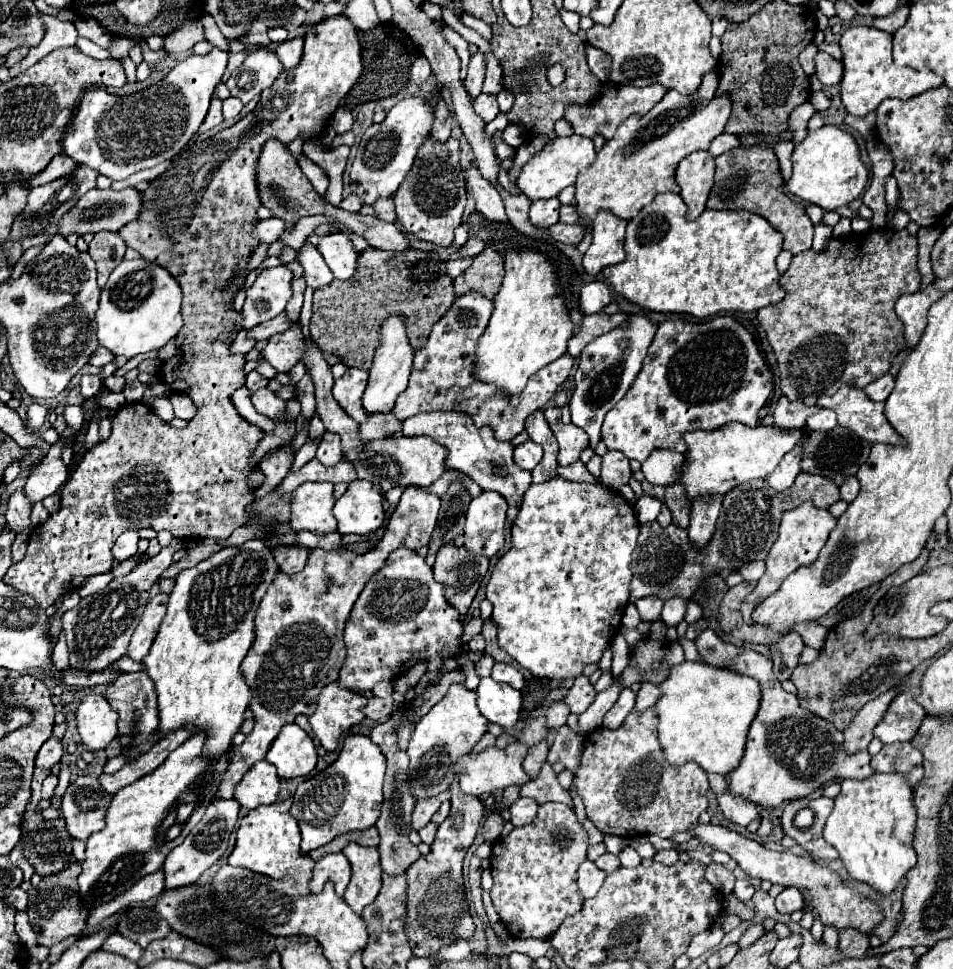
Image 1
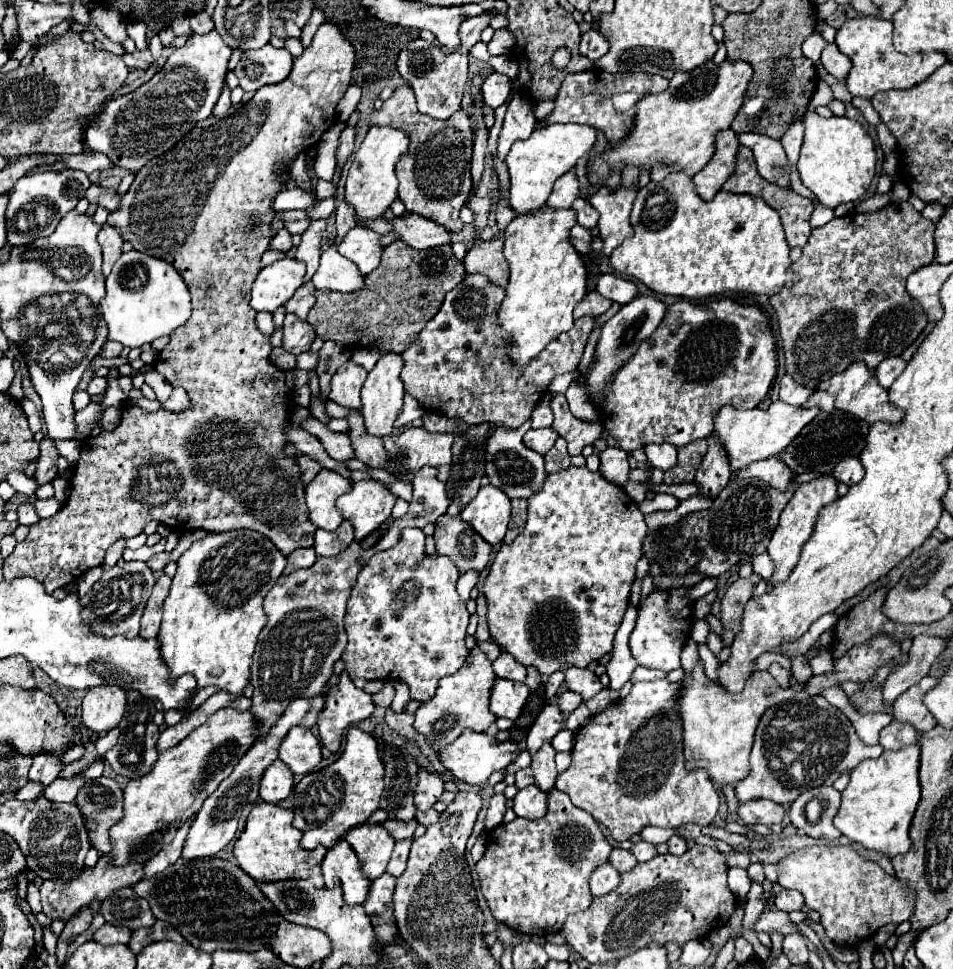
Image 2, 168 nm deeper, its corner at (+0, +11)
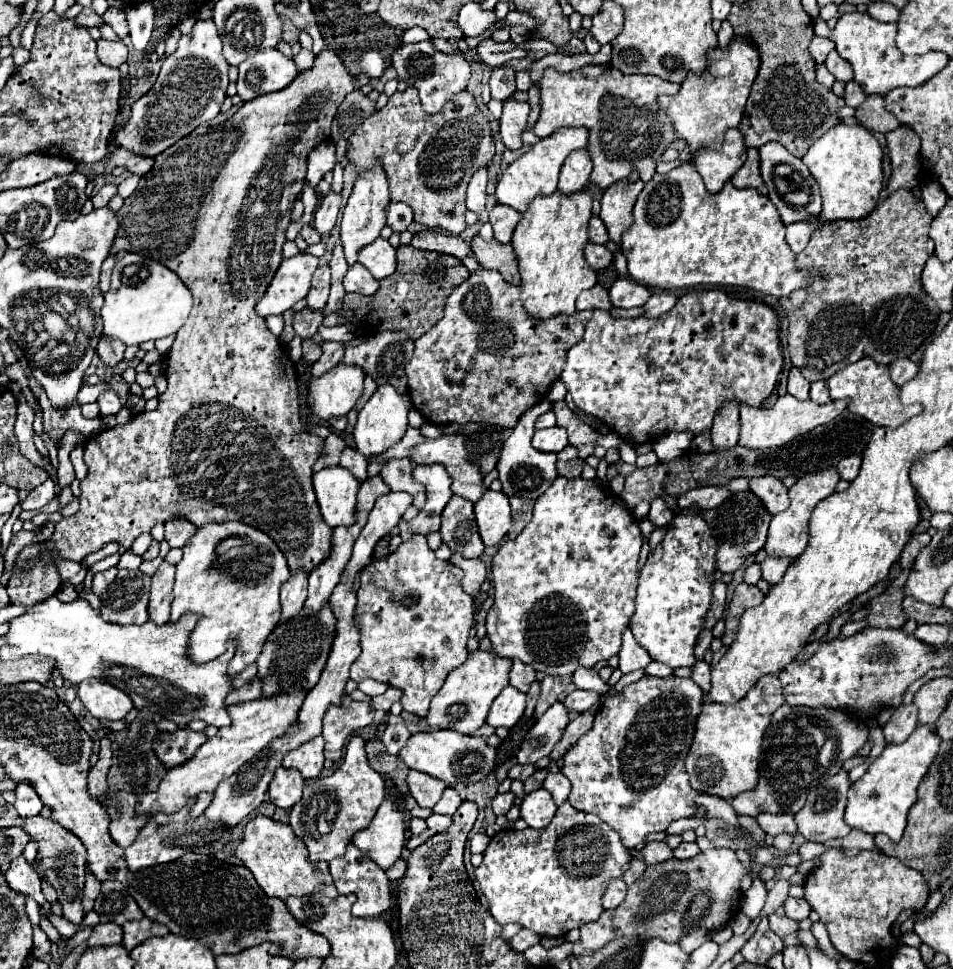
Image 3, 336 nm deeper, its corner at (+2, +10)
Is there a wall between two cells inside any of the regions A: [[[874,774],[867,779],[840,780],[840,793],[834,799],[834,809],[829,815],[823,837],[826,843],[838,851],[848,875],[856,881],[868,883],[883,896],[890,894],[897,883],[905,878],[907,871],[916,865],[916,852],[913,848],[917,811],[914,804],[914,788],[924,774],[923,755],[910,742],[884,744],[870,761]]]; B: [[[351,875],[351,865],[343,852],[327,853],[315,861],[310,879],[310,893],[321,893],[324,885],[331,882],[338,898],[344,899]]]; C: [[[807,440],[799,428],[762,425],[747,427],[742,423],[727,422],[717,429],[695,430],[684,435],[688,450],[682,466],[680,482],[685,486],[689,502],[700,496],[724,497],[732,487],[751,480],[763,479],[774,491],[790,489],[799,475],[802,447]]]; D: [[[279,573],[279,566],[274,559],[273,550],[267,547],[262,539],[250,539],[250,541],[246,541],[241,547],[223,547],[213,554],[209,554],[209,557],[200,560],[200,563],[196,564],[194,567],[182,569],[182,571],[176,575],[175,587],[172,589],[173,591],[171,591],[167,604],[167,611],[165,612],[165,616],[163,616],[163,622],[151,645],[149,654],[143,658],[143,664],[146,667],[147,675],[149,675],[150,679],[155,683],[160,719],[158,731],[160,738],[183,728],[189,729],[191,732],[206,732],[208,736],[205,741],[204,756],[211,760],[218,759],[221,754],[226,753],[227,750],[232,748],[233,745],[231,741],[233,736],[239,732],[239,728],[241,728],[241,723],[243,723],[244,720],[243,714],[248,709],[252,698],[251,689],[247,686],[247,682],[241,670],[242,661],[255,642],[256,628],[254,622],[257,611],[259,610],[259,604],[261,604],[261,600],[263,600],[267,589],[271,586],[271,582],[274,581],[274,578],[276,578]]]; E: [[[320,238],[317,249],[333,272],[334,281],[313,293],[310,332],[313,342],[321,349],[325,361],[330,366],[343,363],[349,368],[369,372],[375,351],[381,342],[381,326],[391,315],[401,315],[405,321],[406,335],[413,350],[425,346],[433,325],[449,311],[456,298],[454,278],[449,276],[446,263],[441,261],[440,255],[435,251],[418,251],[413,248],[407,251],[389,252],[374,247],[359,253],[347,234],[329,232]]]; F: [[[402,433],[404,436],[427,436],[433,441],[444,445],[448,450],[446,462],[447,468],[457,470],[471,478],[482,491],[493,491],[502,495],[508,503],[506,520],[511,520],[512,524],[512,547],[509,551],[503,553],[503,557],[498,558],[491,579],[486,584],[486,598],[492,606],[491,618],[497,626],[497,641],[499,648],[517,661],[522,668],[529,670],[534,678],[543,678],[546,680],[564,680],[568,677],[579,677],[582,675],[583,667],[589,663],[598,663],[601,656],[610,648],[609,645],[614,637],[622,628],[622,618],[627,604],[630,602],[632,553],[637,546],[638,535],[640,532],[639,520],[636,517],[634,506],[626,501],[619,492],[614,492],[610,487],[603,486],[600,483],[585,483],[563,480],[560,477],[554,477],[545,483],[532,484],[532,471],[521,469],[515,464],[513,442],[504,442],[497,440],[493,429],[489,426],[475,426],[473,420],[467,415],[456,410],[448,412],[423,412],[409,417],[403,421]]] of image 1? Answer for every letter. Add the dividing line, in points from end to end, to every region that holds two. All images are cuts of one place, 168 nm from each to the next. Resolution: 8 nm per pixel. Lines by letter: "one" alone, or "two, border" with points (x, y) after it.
A: two, border (874, 772), (901, 772), (914, 787)
B: one
C: two, border (806, 434), (780, 459), (774, 469), (763, 479)
D: one
E: two, border (360, 253), (357, 258), (355, 273), (352, 277), (347, 279), (334, 278)
F: two, border (532, 484), (524, 492), (514, 522)

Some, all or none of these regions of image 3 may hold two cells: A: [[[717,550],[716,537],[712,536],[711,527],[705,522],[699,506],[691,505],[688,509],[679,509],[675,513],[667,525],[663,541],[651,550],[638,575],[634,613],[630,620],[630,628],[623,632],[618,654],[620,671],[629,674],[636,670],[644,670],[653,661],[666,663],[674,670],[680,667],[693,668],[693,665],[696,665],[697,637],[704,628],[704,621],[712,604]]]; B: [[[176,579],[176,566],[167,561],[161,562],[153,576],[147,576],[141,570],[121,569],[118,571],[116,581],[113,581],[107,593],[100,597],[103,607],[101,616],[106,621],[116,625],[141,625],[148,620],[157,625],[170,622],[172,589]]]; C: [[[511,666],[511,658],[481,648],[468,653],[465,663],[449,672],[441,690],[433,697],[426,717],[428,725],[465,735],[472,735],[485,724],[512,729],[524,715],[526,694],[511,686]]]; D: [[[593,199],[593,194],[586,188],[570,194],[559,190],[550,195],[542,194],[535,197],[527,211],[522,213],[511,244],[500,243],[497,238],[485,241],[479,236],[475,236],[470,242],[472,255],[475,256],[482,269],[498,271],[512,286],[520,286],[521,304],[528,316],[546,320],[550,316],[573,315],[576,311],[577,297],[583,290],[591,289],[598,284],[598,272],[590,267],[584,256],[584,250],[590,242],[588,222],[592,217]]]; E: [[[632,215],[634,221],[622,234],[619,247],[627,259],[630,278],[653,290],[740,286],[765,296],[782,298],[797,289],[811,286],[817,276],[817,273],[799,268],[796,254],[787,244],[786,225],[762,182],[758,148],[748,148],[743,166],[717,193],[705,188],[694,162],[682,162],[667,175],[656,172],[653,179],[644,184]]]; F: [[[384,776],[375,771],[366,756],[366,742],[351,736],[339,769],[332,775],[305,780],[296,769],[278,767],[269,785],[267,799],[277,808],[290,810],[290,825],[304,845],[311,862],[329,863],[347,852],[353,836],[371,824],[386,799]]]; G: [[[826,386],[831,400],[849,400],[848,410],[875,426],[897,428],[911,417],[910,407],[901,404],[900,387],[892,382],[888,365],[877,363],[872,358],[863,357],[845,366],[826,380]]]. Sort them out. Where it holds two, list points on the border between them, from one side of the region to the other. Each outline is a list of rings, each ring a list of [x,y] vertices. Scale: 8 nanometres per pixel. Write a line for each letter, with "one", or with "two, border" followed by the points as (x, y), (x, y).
A: two, border (630, 627), (634, 638), (653, 660)
B: two, border (152, 576), (149, 583), (147, 603), (149, 619)
C: two, border (509, 685), (492, 700), (486, 717), (486, 723)
D: two, border (509, 244), (512, 246), (517, 260), (521, 280), (520, 285)
E: two, border (730, 180), (738, 188), (752, 187), (767, 196)
F: two, border (306, 780), (301, 798), (290, 810)
G: one

